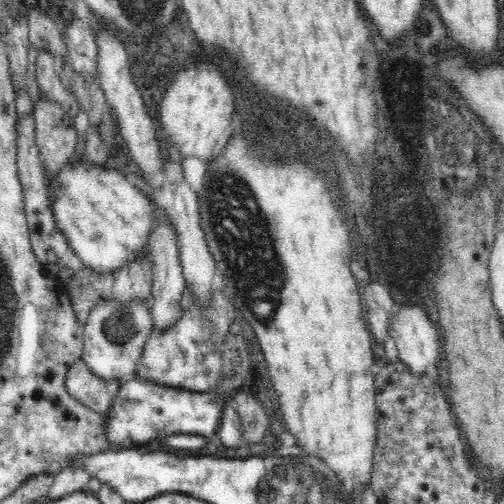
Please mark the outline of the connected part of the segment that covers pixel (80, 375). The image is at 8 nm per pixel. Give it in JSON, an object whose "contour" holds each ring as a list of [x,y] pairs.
{"contour":[[[82,358],[71,364],[66,384],[72,396],[96,412],[108,415],[116,398],[119,397],[124,379],[126,378],[120,376],[104,378],[96,374]]]}

